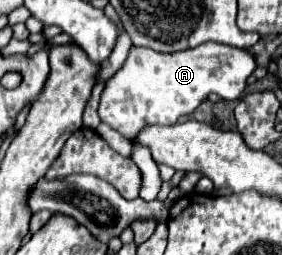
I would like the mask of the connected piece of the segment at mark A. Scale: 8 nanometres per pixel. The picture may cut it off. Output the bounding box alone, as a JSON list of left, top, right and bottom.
[98,43,256,201]

